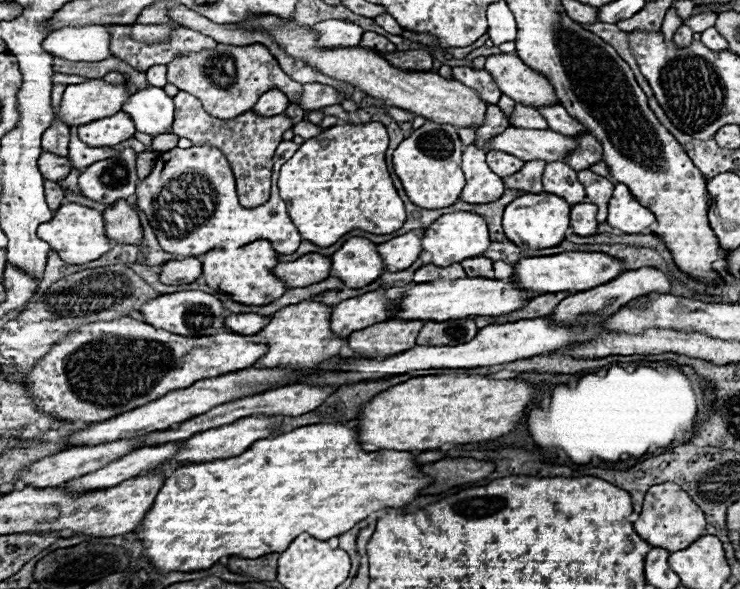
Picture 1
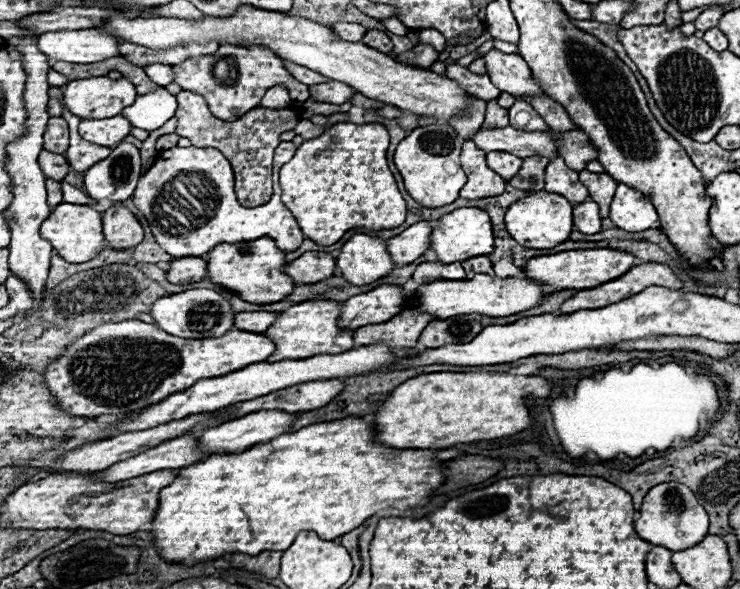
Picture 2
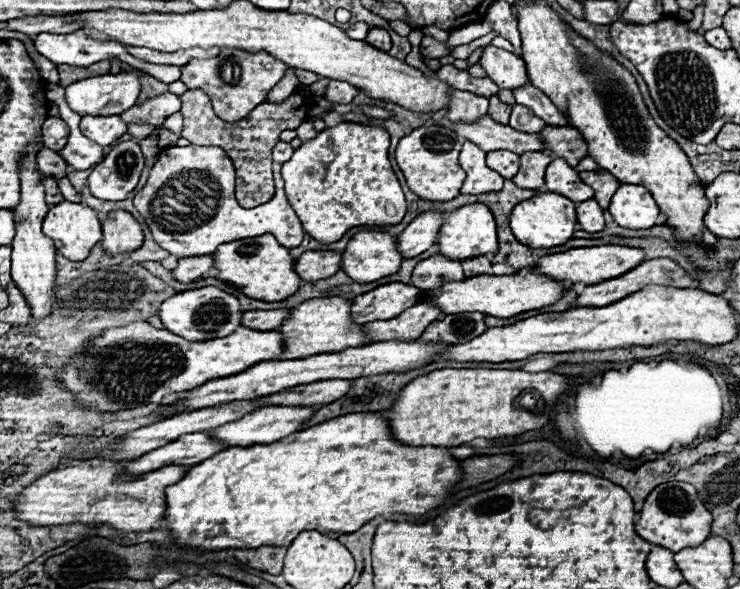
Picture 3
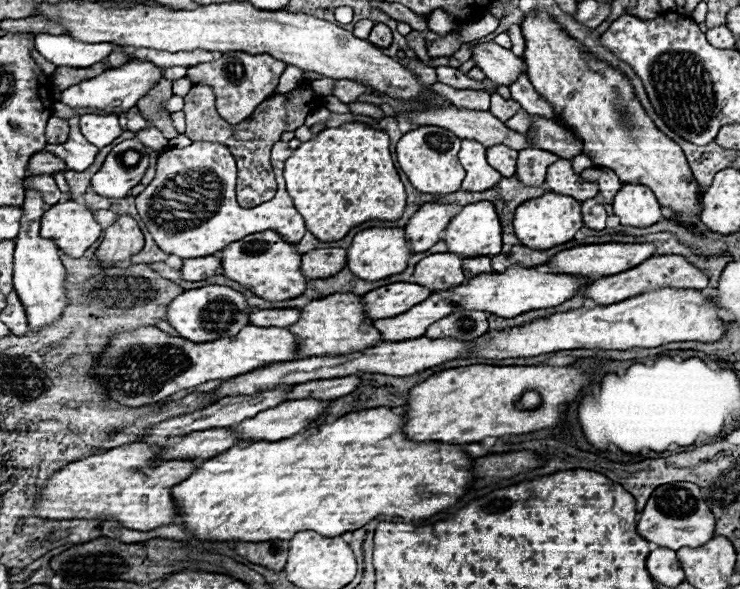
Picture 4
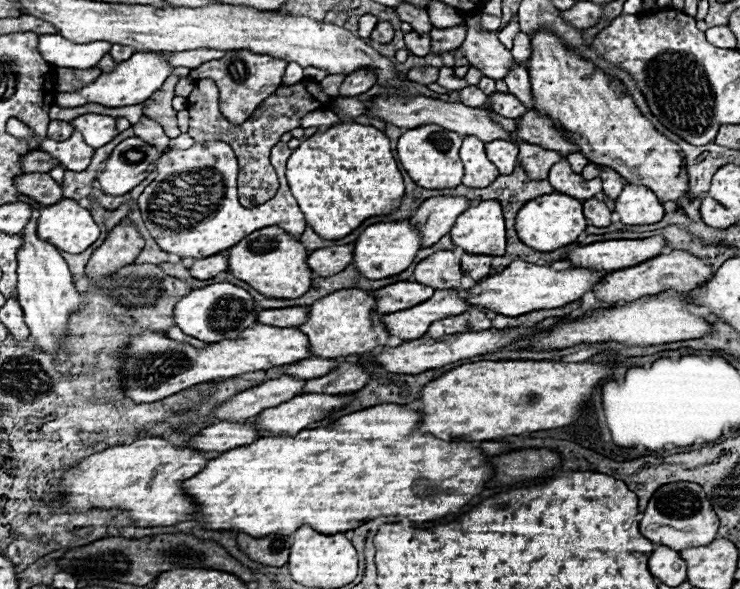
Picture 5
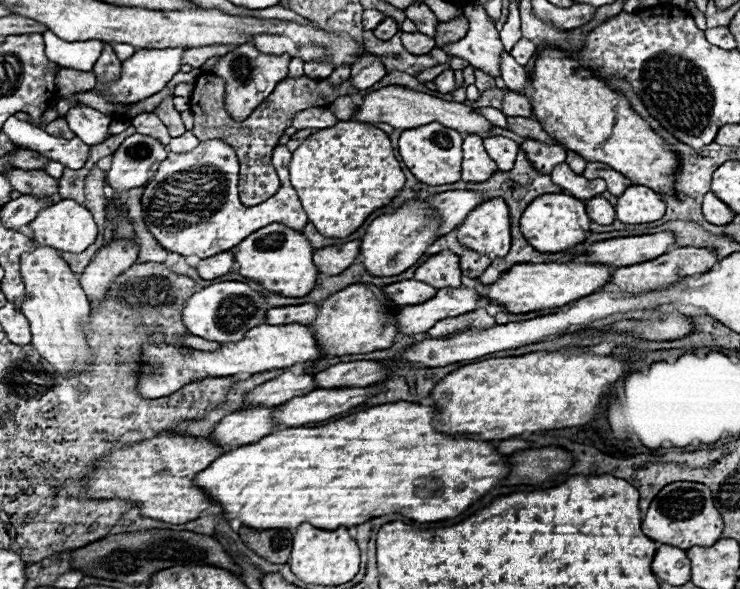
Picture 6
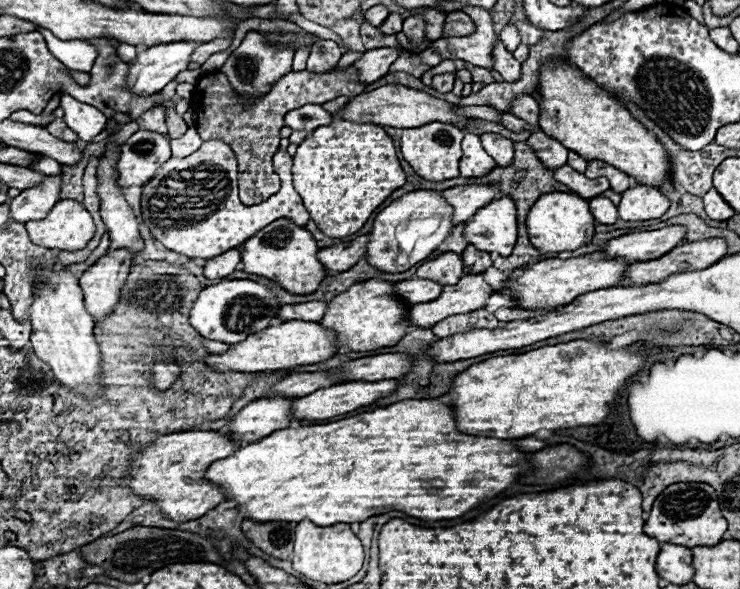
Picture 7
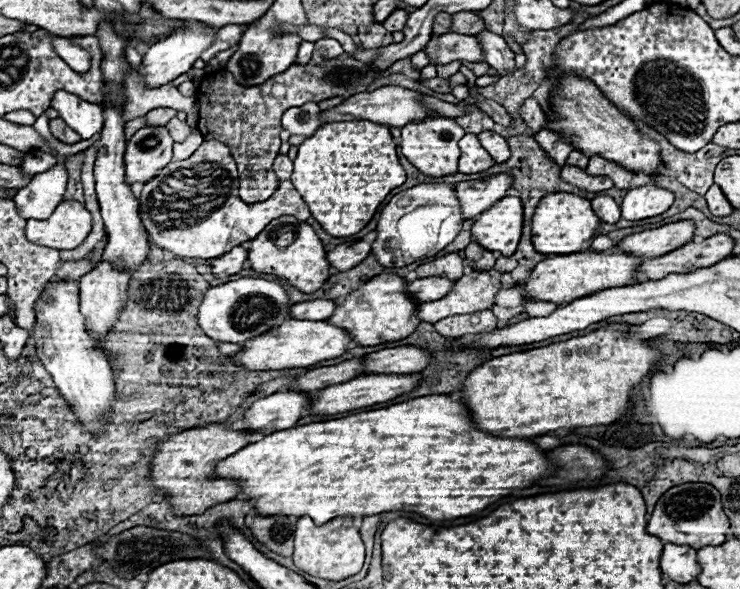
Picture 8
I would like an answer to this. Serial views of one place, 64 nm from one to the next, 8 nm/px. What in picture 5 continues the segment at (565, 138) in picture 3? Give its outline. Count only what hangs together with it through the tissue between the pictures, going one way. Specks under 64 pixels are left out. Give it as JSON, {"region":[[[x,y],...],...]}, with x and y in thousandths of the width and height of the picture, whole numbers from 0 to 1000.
{"region":[[[716,187],[705,200],[700,200],[697,231],[708,241],[719,241],[719,244],[727,244],[732,251],[751,255],[759,265],[768,265],[768,258],[778,258],[778,248],[768,244],[757,231],[757,224],[749,217],[749,211],[735,197],[724,197],[722,187]]]}

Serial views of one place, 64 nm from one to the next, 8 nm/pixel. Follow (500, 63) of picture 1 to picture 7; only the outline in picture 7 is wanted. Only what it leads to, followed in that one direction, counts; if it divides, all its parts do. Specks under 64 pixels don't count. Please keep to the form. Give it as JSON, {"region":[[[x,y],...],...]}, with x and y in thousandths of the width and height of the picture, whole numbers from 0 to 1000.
{"region":[[[634,10],[626,15],[643,41],[643,54],[635,61],[611,61],[595,65],[581,75],[597,102],[627,102],[641,112],[665,115],[665,75],[670,71],[670,58],[665,48],[665,34],[659,17]]]}

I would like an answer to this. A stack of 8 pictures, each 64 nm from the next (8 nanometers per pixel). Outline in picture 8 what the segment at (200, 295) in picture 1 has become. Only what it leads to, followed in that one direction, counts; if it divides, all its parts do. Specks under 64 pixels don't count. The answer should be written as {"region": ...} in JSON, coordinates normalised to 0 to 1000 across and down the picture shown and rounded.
{"region":[[[324,472],[316,479],[305,479],[300,486],[289,486],[278,496],[273,520],[268,526],[268,550],[273,553],[278,570],[295,581],[327,584],[392,543],[392,523],[395,513],[378,475]]]}

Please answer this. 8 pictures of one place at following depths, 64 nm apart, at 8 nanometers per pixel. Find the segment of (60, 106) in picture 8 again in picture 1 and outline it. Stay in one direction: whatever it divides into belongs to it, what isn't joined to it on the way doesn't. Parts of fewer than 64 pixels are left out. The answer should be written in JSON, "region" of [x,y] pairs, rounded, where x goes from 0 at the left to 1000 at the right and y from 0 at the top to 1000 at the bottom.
{"region":[[[168,190],[105,214],[105,231],[119,248],[157,248],[157,244],[178,234],[181,224],[184,224],[184,217],[181,217],[178,204],[173,204],[173,197],[168,197]]]}

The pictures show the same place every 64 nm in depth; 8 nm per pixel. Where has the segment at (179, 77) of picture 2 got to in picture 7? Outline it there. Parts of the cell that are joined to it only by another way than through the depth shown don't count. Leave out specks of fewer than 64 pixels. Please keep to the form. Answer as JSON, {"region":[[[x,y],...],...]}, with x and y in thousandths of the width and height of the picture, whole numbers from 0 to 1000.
{"region":[[[338,51],[332,58],[332,65],[327,68],[327,75],[322,78],[322,85],[316,85],[311,92],[311,98],[303,105],[303,112],[295,122],[303,122],[311,132],[311,143],[314,143],[314,149],[319,149],[322,160],[351,163],[376,136],[376,129],[384,129],[395,119],[395,98],[397,98],[395,78],[384,78],[384,81],[365,78],[365,75],[359,75],[354,54]]]}

